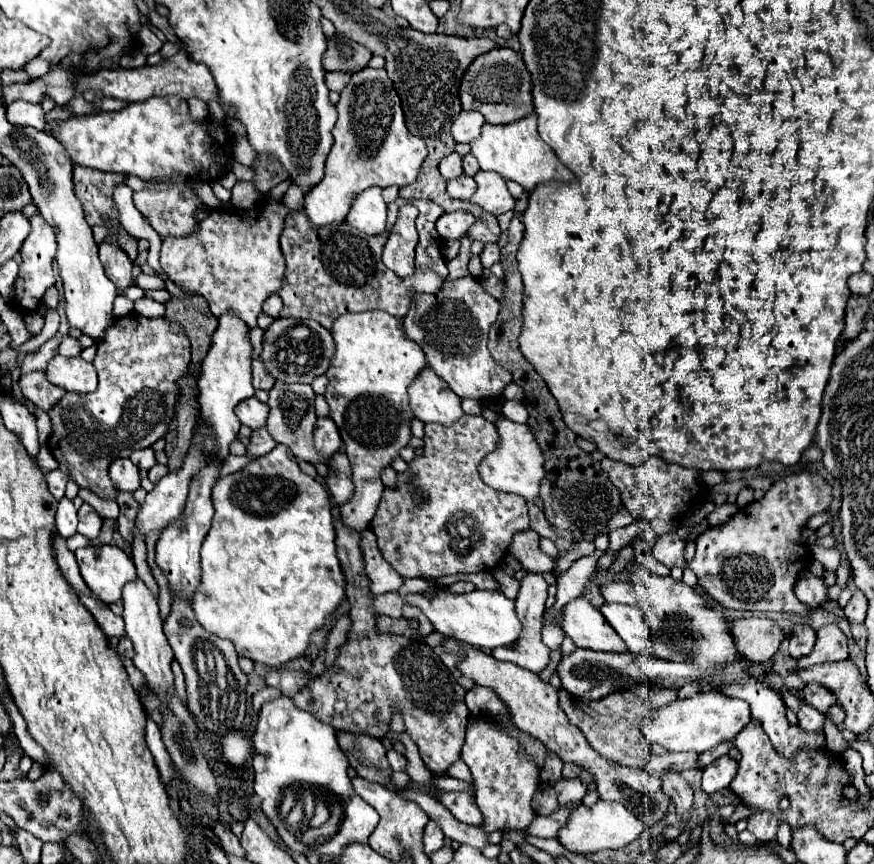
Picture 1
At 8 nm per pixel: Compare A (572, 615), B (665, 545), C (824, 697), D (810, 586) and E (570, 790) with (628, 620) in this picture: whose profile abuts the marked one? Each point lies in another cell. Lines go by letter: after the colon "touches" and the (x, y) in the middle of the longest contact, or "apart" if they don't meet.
A: touches (613, 629)
B: apart
C: apart
D: apart
E: apart

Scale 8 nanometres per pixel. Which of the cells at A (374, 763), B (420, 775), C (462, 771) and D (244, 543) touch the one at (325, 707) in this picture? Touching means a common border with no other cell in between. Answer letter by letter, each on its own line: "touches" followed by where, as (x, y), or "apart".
A: touches (359, 733)
B: touches (419, 753)
C: touches (451, 764)
D: touches (338, 558)

